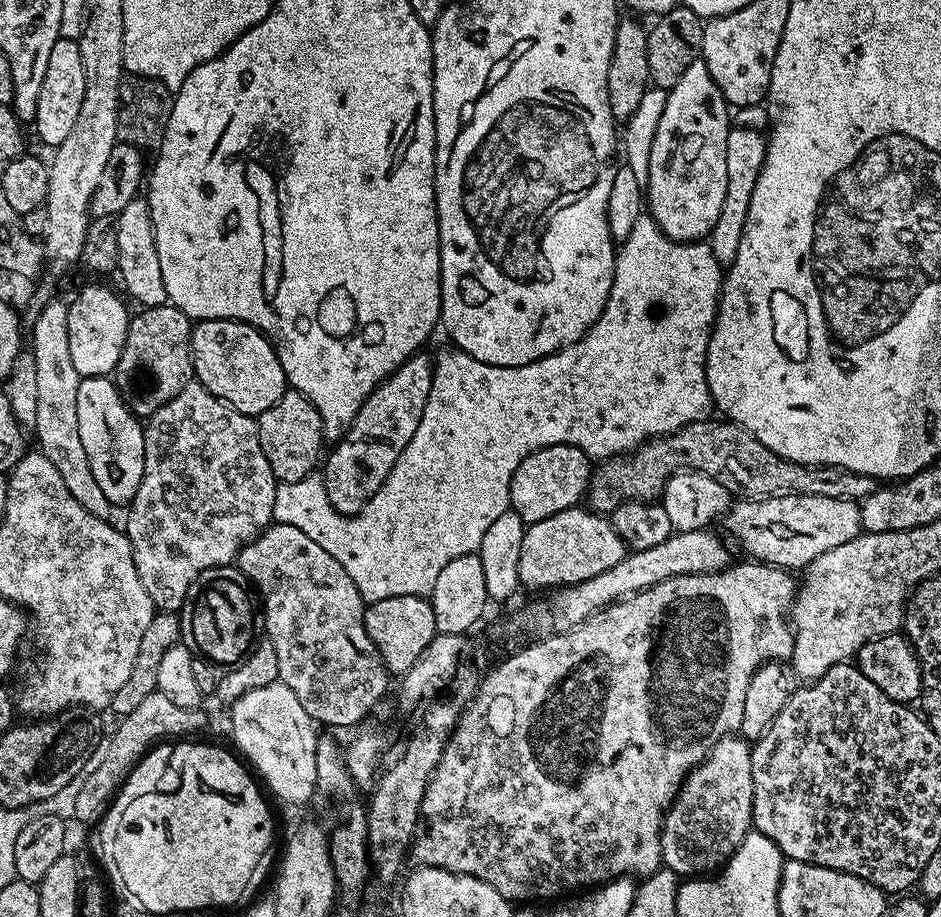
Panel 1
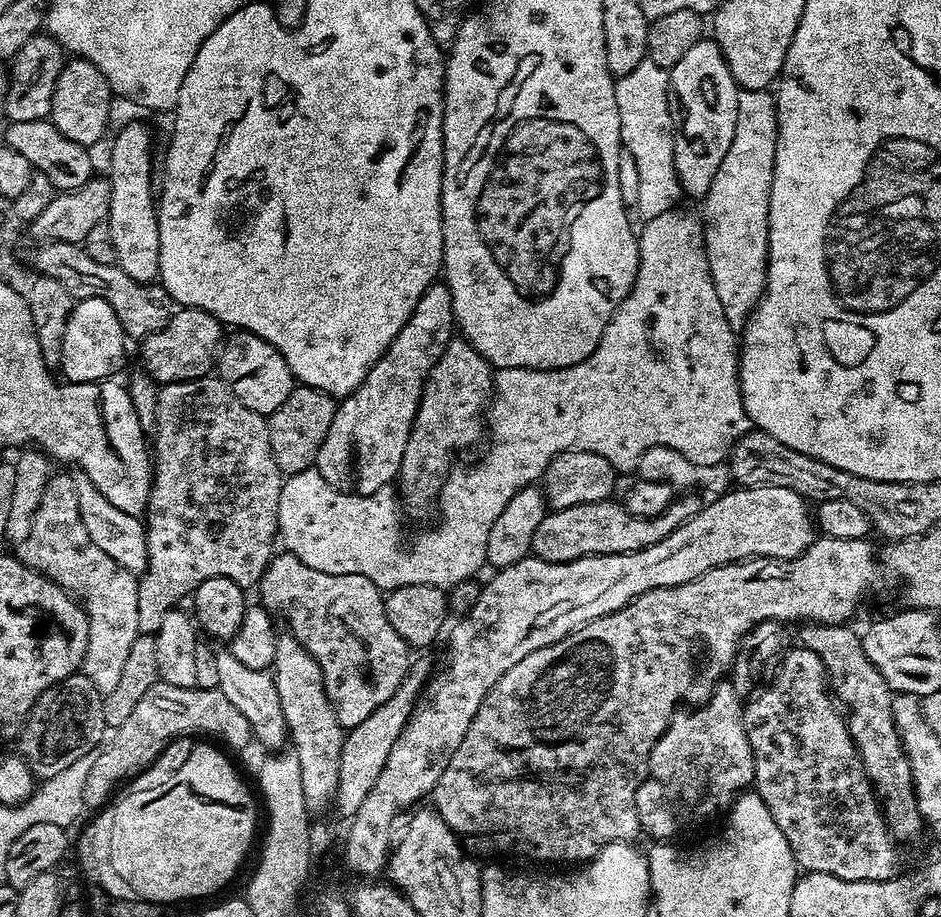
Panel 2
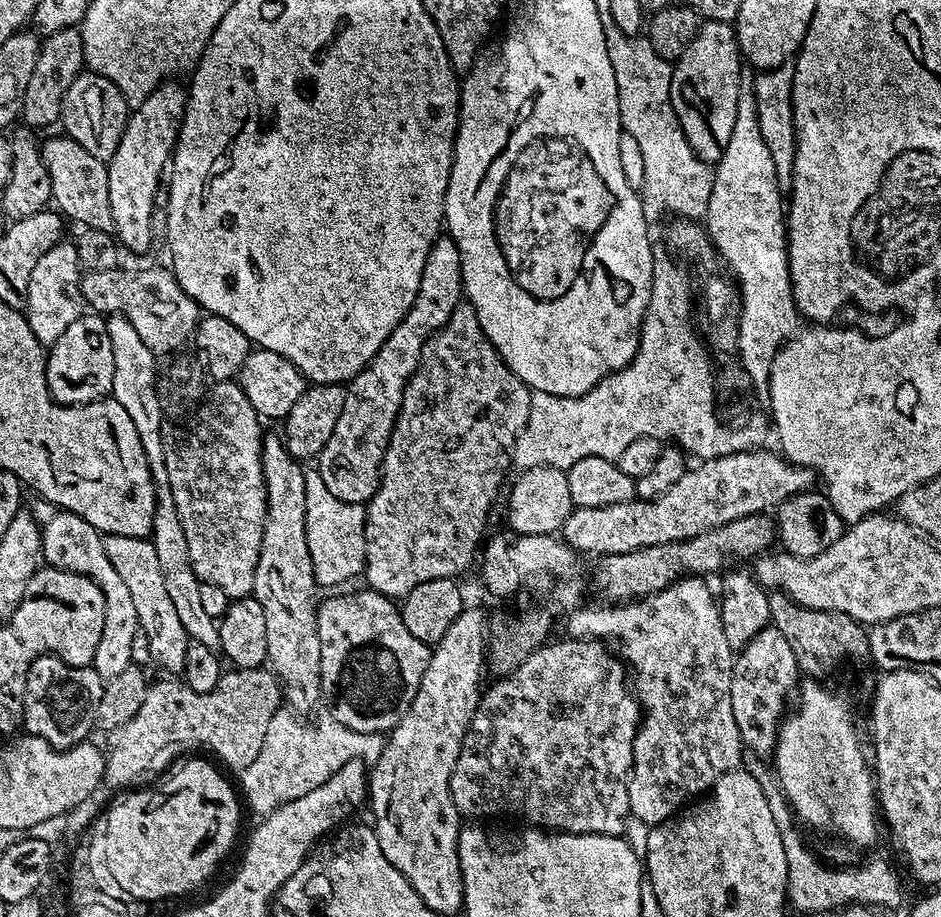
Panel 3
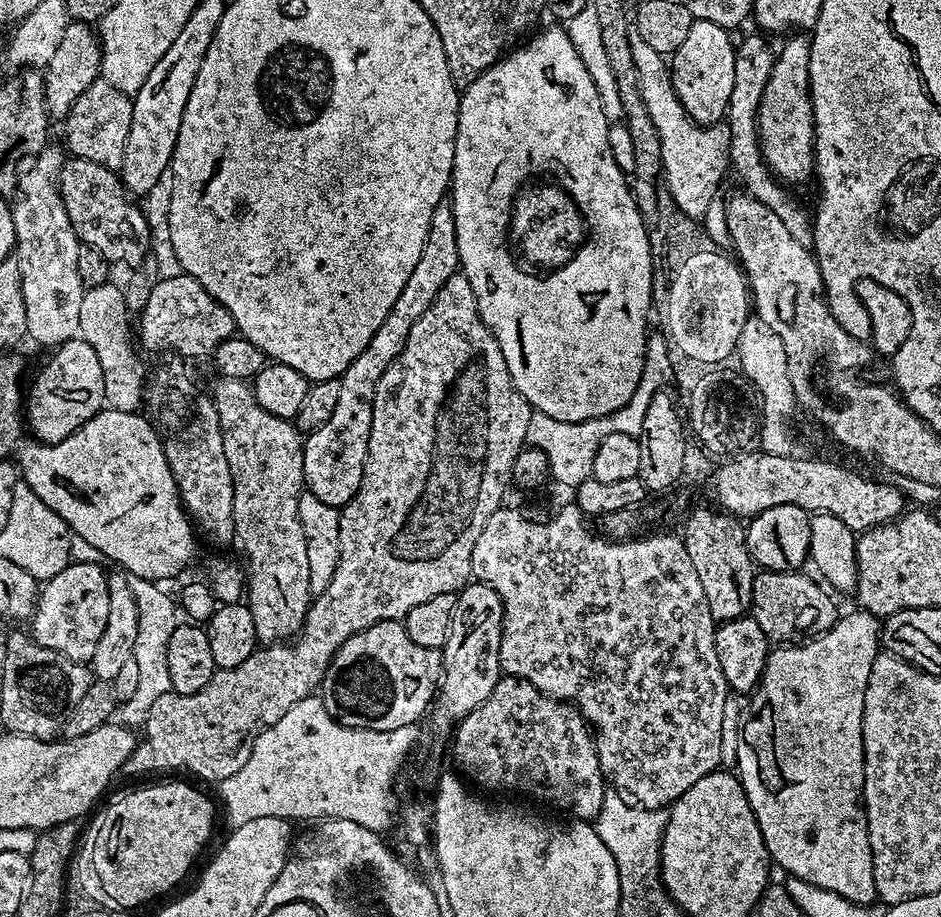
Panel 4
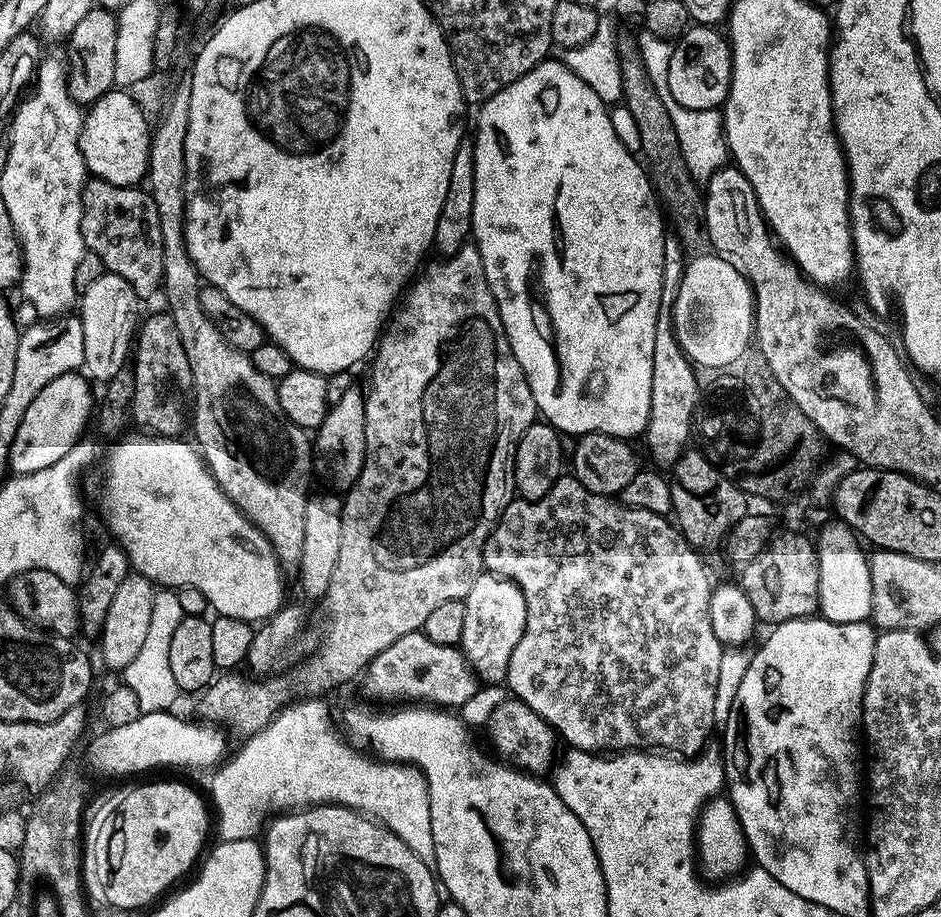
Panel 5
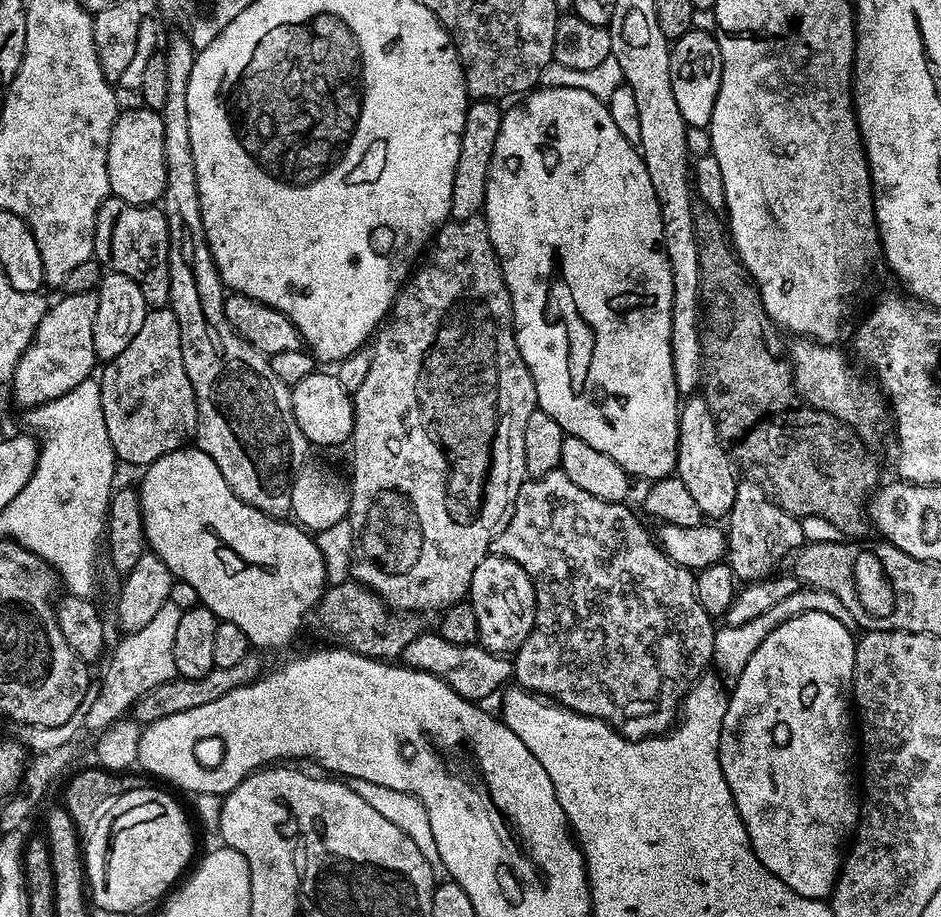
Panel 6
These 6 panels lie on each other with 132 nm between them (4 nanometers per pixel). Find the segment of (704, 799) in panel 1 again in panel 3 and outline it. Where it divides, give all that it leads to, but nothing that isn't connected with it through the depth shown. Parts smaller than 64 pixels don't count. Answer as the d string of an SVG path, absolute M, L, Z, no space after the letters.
M504 530L501 536L491 536L487 537L479 557L480 576L490 595L512 596L519 588L529 588L538 596L543 592L552 592L553 598L560 600L562 607L572 608L568 612L569 637L591 638L601 642L613 640L620 647L620 656L625 660L623 663L630 672L632 667L636 675L634 695L640 701L642 715L640 728L634 738L632 775L628 777L628 810L631 819L640 820L649 826L671 821L685 805L703 797L714 787L722 774L741 767L742 745L738 722L734 722L734 709L730 707L734 650L726 642L726 634L722 634L718 600L713 589L712 592L708 589L704 581L707 579L703 575L685 575L653 596L641 596L604 606L608 608L599 608L596 604L584 604L576 608L580 604L584 584L586 588L586 576L580 573L581 557L575 549L555 535L517 536Z

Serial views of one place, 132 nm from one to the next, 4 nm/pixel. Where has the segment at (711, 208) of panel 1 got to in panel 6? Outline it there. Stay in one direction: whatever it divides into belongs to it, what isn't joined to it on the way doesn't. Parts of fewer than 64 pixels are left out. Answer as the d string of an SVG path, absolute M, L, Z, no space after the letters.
M693 30L687 32L682 39L675 41L670 48L670 86L674 86L674 102L678 102L678 110L688 128L708 128L714 114L714 102L720 96L722 82L722 54L720 42L715 35Z

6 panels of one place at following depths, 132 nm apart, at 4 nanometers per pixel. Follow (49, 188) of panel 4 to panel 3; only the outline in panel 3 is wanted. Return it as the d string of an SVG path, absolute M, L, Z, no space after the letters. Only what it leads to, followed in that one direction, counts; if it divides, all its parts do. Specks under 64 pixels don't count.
M72 242L55 244L50 250L46 250L46 254L42 254L42 258L38 258L38 262L34 262L23 311L27 315L30 330L34 330L34 338L38 338L41 346L51 346L58 342L66 326L70 326L70 322L82 315L84 295L80 292L81 275L76 246Z

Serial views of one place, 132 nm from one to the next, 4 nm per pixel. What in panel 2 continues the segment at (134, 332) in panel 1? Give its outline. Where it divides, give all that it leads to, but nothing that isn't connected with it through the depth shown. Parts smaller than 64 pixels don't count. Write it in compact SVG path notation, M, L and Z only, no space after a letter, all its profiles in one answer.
M177 307L160 329L139 341L140 360L144 363L143 375L160 386L183 380L197 380L209 375L213 371L222 343L220 331L220 321L206 314L206 310Z

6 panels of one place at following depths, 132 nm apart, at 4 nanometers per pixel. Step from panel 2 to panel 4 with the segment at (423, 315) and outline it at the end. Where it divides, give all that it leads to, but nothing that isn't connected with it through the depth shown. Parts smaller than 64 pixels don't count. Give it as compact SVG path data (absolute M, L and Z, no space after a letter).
M445 198L438 206L434 206L434 214L430 218L430 234L426 234L426 246L422 246L422 258L418 258L418 266L414 266L410 278L406 278L406 286L402 286L402 294L398 294L398 302L394 302L390 314L386 314L382 326L378 326L374 338L370 338L366 350L362 350L362 354L358 354L358 358L354 358L354 362L350 362L348 369L339 376L342 390L340 397L338 397L338 406L334 406L334 414L330 414L330 422L318 426L318 430L307 433L304 440L304 483L307 491L312 492L314 498L318 498L318 502L339 510L351 502L354 494L358 494L368 457L372 399L376 394L378 382L382 378L382 374L386 374L390 362L394 362L394 358L398 358L398 354L402 354L402 350L410 338L410 330L414 330L414 322L418 322L418 318L422 318L422 314L426 314L426 310L430 310L434 298L438 298L438 290L442 290L442 286L446 286L446 282L450 282L450 278L459 272L458 229L454 226L454 210L451 199Z

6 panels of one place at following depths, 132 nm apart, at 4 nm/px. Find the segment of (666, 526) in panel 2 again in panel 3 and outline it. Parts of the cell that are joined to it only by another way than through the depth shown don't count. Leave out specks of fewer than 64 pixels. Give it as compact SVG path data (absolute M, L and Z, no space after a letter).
M768 451L735 452L726 454L722 458L699 461L695 466L689 467L688 472L682 474L682 478L678 478L678 482L674 482L674 486L670 486L670 490L666 490L666 494L658 494L658 498L653 500L633 498L626 502L618 502L614 506L575 507L561 528L561 539L577 553L589 552L592 558L626 554L646 546L677 544L703 532L714 530L718 526L726 526L726 522L767 513L769 510L775 509L783 500L788 499L789 496L797 496L799 492L809 491L815 485L812 483L817 483L818 477L811 468L793 464L783 455L777 454L775 451L773 451L774 453Z

